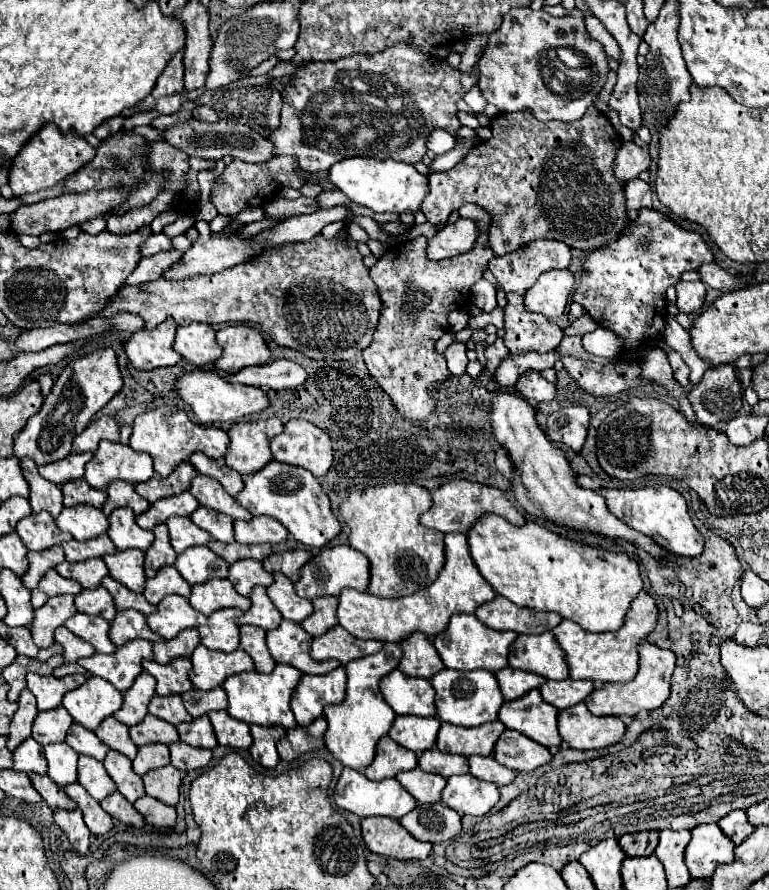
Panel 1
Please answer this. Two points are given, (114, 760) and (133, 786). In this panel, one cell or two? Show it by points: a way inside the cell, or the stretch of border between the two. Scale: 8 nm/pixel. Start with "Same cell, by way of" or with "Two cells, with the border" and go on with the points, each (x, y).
Same cell, by way of (126, 773)

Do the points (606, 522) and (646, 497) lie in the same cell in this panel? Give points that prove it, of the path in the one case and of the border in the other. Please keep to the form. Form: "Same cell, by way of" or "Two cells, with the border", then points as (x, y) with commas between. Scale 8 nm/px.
Two cells, with the border (601, 492), (605, 497), (611, 514), (617, 516), (619, 520), (625, 522), (633, 530), (638, 530), (641, 534), (653, 540)

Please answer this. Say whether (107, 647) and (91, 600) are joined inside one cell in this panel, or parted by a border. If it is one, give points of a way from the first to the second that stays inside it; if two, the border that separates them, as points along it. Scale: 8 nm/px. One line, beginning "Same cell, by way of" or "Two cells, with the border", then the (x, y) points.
Two cells, with the border (78, 611), (84, 612), (85, 614), (90, 614), (91, 616), (100, 616), (101, 618), (104, 618), (105, 620), (107, 620), (107, 622), (110, 623)

